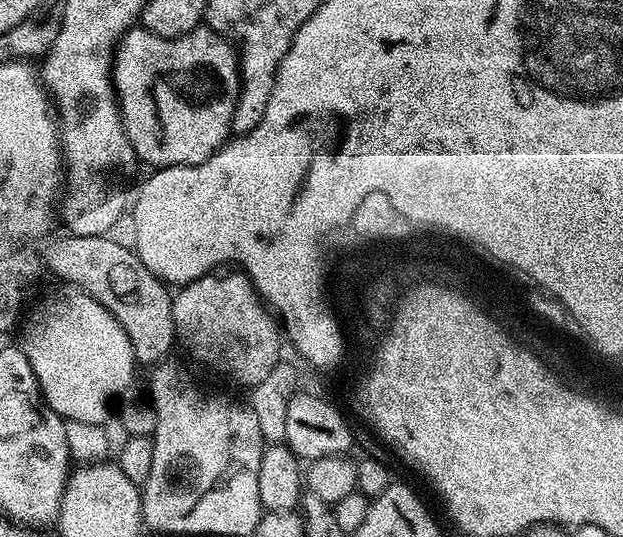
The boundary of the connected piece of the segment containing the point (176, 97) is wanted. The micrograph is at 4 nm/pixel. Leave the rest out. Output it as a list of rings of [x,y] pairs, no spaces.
[[[134,26],[128,28],[118,40],[113,50],[113,90],[117,93],[117,107],[121,110],[121,124],[125,127],[127,138],[135,150],[138,161],[142,165],[153,164],[154,169],[170,168],[180,164],[206,164],[221,147],[230,139],[233,126],[233,111],[237,105],[237,94],[241,90],[241,73],[239,71],[239,56],[230,41],[218,36],[207,26],[195,29],[182,36],[168,40],[162,36],[151,35],[146,28]]]

